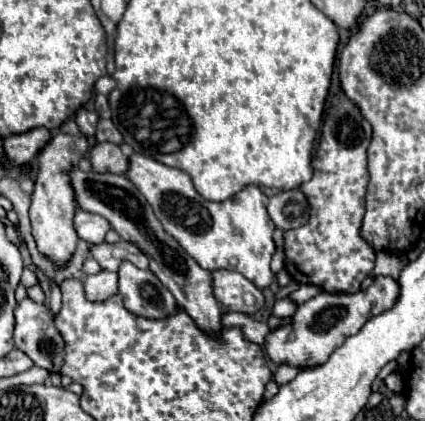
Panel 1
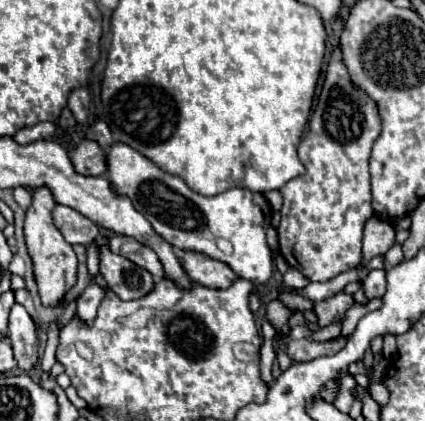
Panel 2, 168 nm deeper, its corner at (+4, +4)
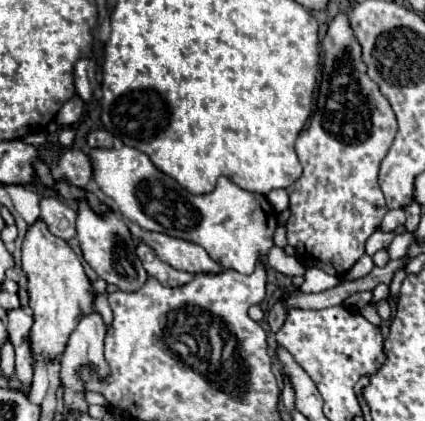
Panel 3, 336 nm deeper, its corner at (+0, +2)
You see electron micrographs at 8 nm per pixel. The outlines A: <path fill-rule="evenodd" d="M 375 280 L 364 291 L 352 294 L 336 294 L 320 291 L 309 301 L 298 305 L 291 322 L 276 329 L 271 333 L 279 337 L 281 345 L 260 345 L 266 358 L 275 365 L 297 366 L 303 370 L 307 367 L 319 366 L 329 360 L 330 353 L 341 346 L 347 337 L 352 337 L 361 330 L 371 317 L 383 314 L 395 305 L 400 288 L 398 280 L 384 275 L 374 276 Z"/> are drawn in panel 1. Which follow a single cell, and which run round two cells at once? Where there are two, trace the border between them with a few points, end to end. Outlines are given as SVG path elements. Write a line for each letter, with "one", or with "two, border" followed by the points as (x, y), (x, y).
A: one

